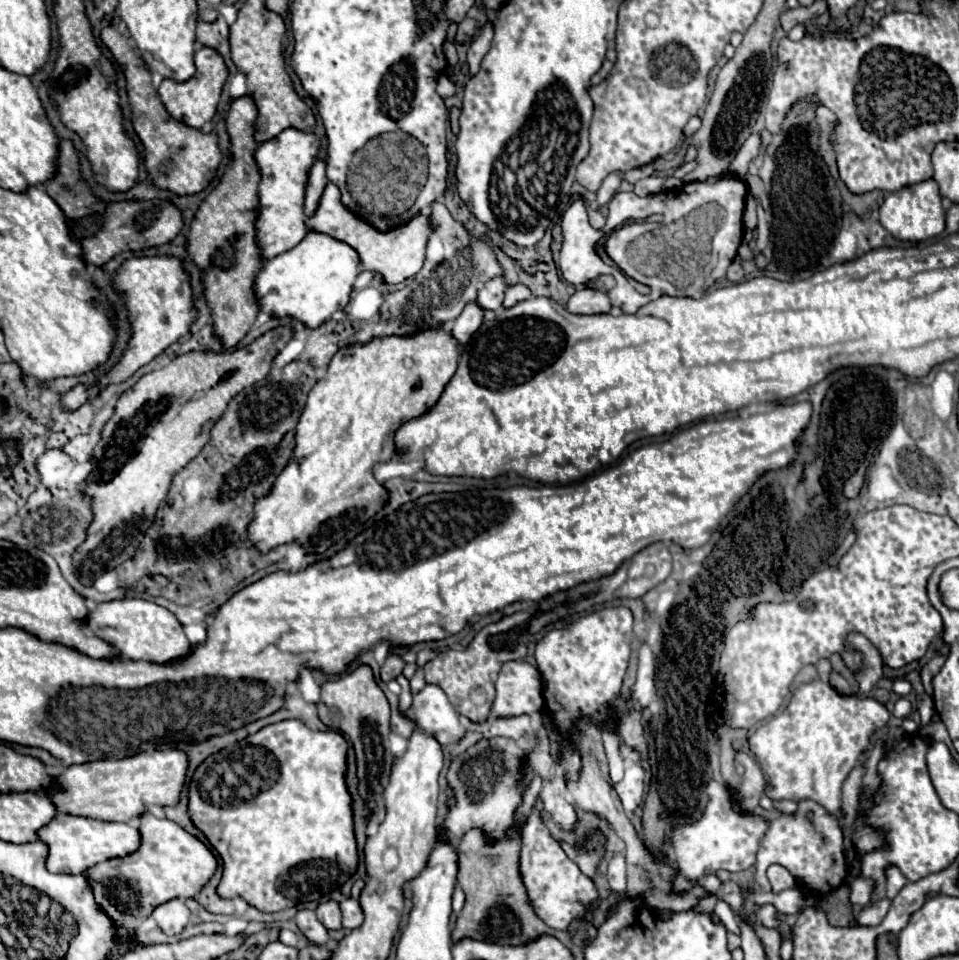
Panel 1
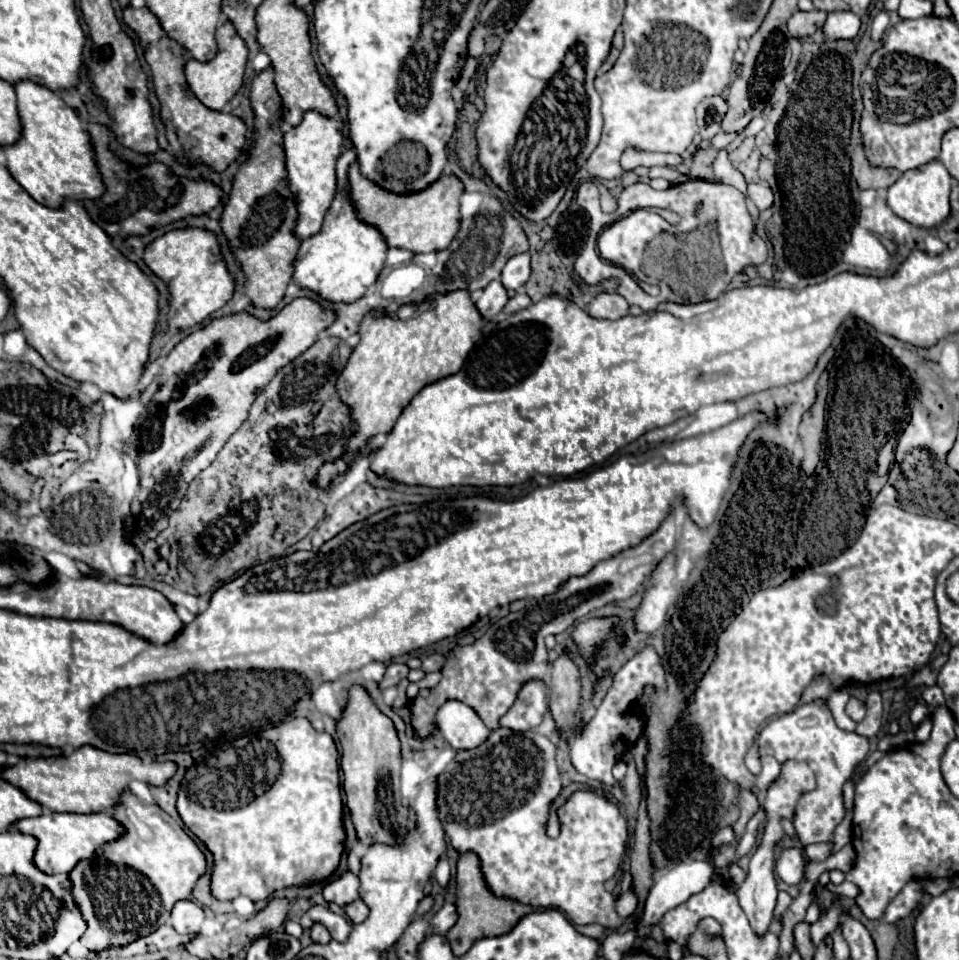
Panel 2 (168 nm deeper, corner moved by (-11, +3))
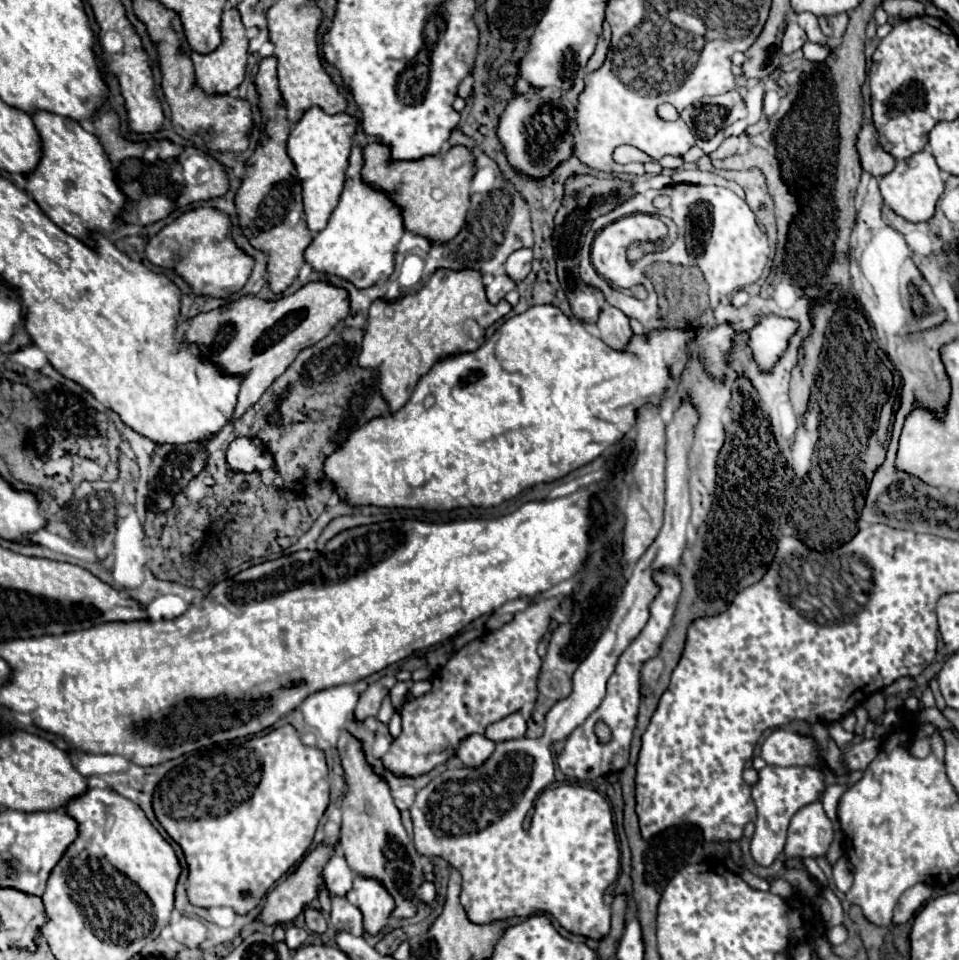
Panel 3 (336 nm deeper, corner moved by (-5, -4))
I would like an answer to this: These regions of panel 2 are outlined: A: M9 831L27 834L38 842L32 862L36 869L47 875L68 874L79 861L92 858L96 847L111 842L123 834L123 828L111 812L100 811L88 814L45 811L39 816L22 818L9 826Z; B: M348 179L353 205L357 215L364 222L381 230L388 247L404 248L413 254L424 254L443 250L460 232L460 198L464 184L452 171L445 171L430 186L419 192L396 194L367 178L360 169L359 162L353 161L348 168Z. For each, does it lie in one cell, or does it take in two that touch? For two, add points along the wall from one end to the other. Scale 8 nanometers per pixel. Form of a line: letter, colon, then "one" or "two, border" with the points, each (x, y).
A: one
B: one

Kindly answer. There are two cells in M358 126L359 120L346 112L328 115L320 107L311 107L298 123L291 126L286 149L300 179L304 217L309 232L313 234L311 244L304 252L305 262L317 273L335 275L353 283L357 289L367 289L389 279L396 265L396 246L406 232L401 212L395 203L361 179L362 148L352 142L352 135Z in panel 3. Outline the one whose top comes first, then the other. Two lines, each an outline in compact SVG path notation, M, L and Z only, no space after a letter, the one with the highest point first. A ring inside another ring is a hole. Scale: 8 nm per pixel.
M311 107L301 120L291 126L286 149L300 179L304 217L311 234L325 229L331 212L337 207L345 181L352 135L359 120L346 112L328 115L320 107Z
M352 146L337 207L331 212L325 229L312 236L311 244L305 249L304 259L317 273L335 275L353 283L357 289L367 289L389 279L396 265L396 246L406 232L399 208L385 193L364 183L361 169L362 148Z

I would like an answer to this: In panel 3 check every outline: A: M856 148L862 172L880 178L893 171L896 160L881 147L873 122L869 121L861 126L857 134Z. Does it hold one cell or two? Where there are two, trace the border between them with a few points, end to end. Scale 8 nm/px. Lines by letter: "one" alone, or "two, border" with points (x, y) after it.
A: one

